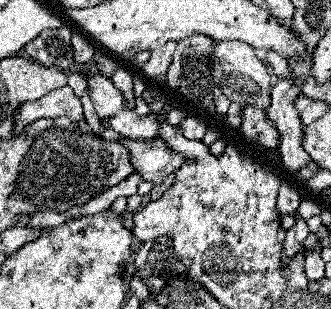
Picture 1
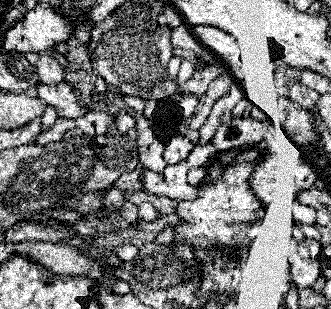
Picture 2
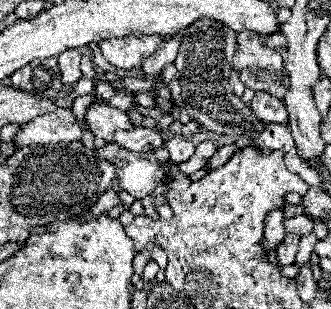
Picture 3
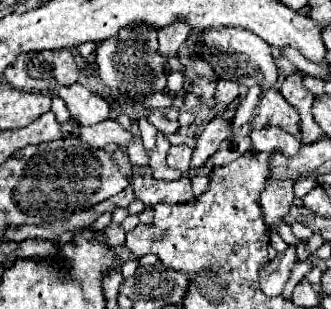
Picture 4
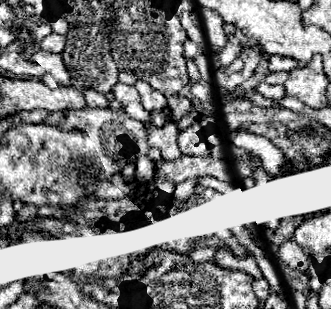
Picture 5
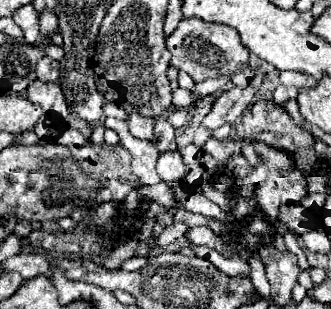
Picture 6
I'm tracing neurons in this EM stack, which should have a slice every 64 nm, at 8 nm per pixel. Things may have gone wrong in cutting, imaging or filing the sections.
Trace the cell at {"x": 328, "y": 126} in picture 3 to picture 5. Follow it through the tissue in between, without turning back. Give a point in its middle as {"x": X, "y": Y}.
{"x": 307, "y": 83}

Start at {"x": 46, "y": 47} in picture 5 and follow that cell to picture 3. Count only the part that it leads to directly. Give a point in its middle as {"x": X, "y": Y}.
{"x": 69, "y": 62}

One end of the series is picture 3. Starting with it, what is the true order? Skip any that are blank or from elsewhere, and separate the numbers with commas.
3, 1, 4, 2, 6, 5

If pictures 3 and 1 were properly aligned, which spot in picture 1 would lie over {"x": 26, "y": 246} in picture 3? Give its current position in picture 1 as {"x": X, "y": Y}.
{"x": 32, "y": 235}

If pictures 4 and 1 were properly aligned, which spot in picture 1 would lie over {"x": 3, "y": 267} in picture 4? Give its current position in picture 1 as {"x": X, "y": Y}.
{"x": 8, "y": 254}

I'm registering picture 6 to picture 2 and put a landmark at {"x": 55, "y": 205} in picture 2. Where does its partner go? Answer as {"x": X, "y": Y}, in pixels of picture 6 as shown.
{"x": 75, "y": 218}

